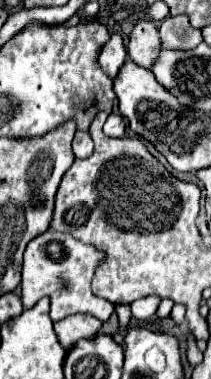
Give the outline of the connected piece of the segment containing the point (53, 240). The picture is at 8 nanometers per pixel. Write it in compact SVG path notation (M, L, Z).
M48 229L46 233L38 235L28 243L24 253L22 283L20 283L24 309L34 307L42 297L48 297L50 317L54 323L72 313L90 313L100 321L106 321L114 313L114 305L110 301L98 299L90 289L90 281L94 277L100 259L102 255L98 249L92 249L92 245L76 241L72 235L64 235L54 229Z

